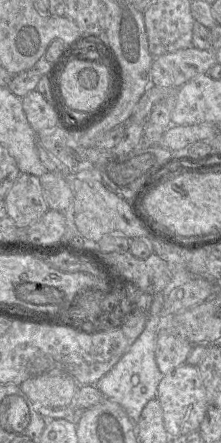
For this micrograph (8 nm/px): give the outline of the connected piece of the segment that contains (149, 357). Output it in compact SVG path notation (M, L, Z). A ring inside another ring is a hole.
M149 316L146 326L136 341L120 360L105 374L95 386L105 397L117 402L135 423L147 402L156 398L157 389L163 378L155 359L155 348L159 331L164 328L164 321L169 317Z

